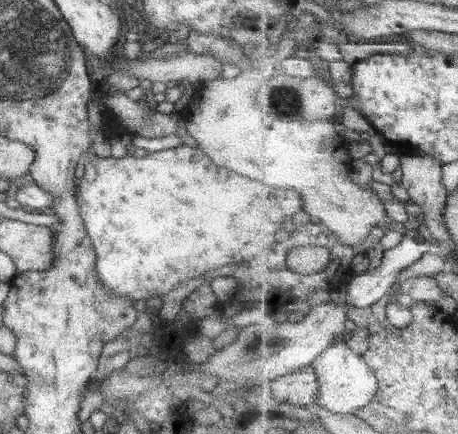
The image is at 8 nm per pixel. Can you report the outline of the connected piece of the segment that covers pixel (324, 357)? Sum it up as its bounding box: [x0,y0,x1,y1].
[313,341,379,414]

